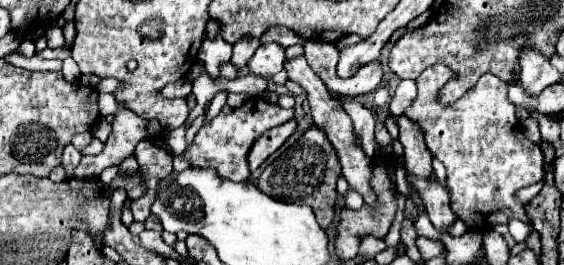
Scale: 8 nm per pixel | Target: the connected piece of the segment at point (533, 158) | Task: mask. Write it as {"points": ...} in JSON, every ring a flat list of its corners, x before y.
{"points":[[437,63,427,68,418,76,418,98,414,104,406,110,406,114,422,128,426,146,430,146,432,156,442,160,446,166,446,186,450,190,450,208,452,212,470,228,486,232,494,224,508,224,510,220,522,220,530,224,530,218,526,214,526,202,516,200,516,192,520,188,538,184,544,176,544,156,538,144,530,142,520,128,520,122,516,120,514,106,506,98,506,84,498,80,496,76,482,76,474,88,470,88,460,100,454,104,442,104,439,102,439,90,451,80,451,70,442,63]]}

